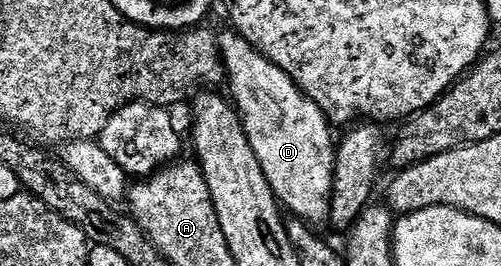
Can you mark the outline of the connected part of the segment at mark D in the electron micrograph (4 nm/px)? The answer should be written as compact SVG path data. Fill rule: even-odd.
M228 32L217 38L217 49L221 61L225 64L227 87L233 93L232 105L241 116L247 136L251 140L251 148L255 148L255 156L259 156L259 164L267 176L278 203L290 215L302 222L316 224L329 218L329 200L333 196L333 163L335 161L335 138L329 135L331 123L325 113L313 103L307 95L296 86L270 58L265 58L241 34Z

